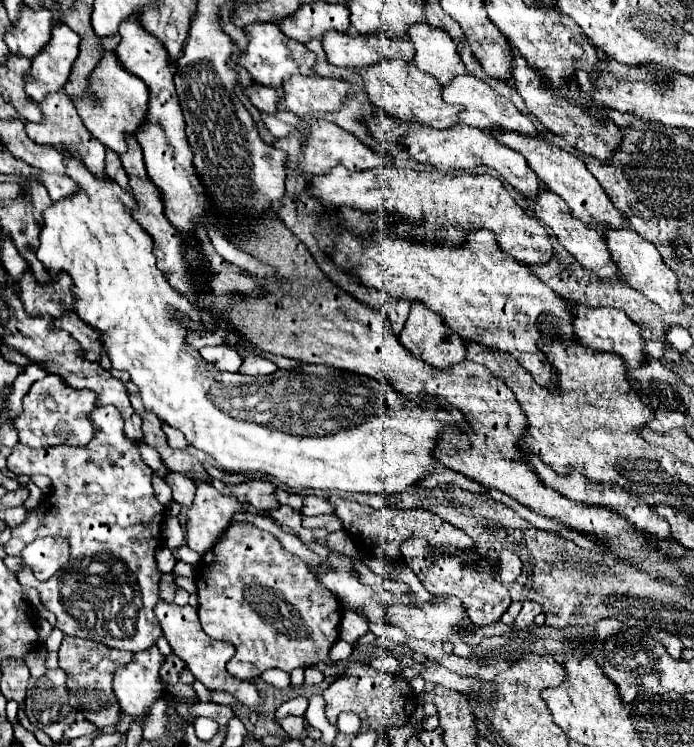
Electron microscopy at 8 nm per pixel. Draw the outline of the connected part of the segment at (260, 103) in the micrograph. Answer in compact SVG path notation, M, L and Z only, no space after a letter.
M260 84L246 86L246 88L242 88L242 92L262 112L276 112L276 108L278 108L276 104L278 104L278 100L284 95L282 89L276 90L276 88L268 88L268 86L260 86Z

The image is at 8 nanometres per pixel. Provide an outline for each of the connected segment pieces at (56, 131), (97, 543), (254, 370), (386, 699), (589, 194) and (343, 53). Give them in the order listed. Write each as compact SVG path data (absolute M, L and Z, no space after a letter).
M52 92L48 94L48 98L44 102L36 102L44 114L44 122L26 122L26 134L34 140L34 142L40 142L40 144L48 144L48 146L56 146L56 148L68 148L68 150L78 150L80 158L84 160L84 164L88 166L88 170L92 174L96 174L98 178L104 178L106 172L104 172L104 152L106 148L96 140L92 138L92 134L84 128L84 124L80 122L80 116L74 108L74 104L70 102L70 98L64 94L64 92Z
M100 406L92 412L92 428L94 428L94 438L92 442L88 442L88 446L82 446L82 448L74 448L74 446L48 446L48 448L30 448L30 446L24 446L24 444L16 444L12 448L12 454L8 456L8 470L20 470L18 474L46 474L50 480L52 480L52 486L54 486L54 492L50 498L46 498L46 502L42 502L38 508L30 510L28 512L28 518L24 524L20 524L18 528L12 530L12 538L4 544L4 550L12 556L18 556L18 552L28 546L30 542L34 542L36 538L40 536L62 536L68 540L70 544L70 562L68 566L64 566L62 570L56 572L56 576L48 578L46 582L40 582L40 580L32 580L32 586L40 592L40 600L42 604L56 616L56 628L62 630L64 634L68 636L78 636L78 638L88 638L88 640L96 640L96 642L102 642L106 644L108 648L118 648L118 650L128 650L128 652L142 652L146 648L150 648L158 636L162 634L160 630L160 624L154 616L154 606L158 604L158 578L160 578L160 572L156 568L156 558L154 558L154 550L156 546L160 544L160 528L162 528L162 522L164 522L164 506L158 504L156 496L154 496L154 490L152 490L152 470L142 462L140 458L140 452L136 448L136 444L132 444L124 432L122 432L122 426L124 426L124 420L120 416L120 412L114 408L114 406Z
M246 356L242 366L240 366L240 374L248 374L248 376L262 376L262 374L272 374L276 372L276 364L272 364L266 358L258 358L258 356Z
M350 664L346 674L340 676L336 682L332 682L322 692L322 696L326 700L326 718L330 724L336 726L336 718L340 712L354 712L360 716L364 730L370 730L372 716L384 716L386 704L388 704L388 728L404 726L416 708L416 694L404 678L394 676L394 674L376 672L376 670L368 668L366 664Z
M494 130L492 134L500 144L504 144L504 146L516 150L518 154L522 154L526 158L528 166L544 182L544 186L548 190L552 190L554 194L562 196L562 200L568 204L568 208L572 210L572 214L576 218L580 218L582 222L586 222L590 226L594 224L594 220L596 222L606 222L610 226L618 226L618 228L628 226L626 216L620 210L616 210L616 206L606 198L604 188L598 186L598 180L588 172L582 158L556 148L554 144L550 144L544 138L528 138L528 136L522 136L522 134L508 134L506 130Z
M328 30L322 38L322 48L328 60L336 66L370 66L380 62L380 58L402 58L412 60L414 46L410 40L384 38L382 34L340 34L338 30Z

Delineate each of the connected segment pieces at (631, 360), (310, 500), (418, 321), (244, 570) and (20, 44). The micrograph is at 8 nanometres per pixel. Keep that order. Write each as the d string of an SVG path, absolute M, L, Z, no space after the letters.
M566 300L568 308L572 310L574 316L574 336L580 344L590 346L600 352L616 352L618 356L624 358L626 366L638 368L644 364L644 340L640 338L640 326L634 324L622 310L608 308L608 306L598 306L598 308L588 308L580 302Z
M308 496L304 498L304 508L300 510L302 516L316 516L316 514L334 514L336 508L326 500L318 496Z
M420 302L412 304L410 308L410 318L404 326L404 330L400 332L400 344L414 356L420 358L422 362L438 368L438 370L446 370L452 368L454 364L464 362L466 350L464 350L464 340L460 340L456 334L452 334L452 330L448 330L448 326L444 326L444 322L440 320L440 316L436 316L432 310L428 310L426 306L422 306Z
M250 522L228 524L220 540L198 562L194 582L198 586L200 624L210 638L220 636L220 640L234 644L236 654L228 662L228 672L238 680L254 680L268 668L292 672L294 668L326 662L330 648L338 640L338 626L342 620L340 602L316 582L306 564L296 554L290 554L278 538Z
M24 6L18 24L10 26L4 34L4 42L12 54L32 58L44 48L44 42L50 40L50 28L52 14L48 14L48 10L28 10L28 6Z

